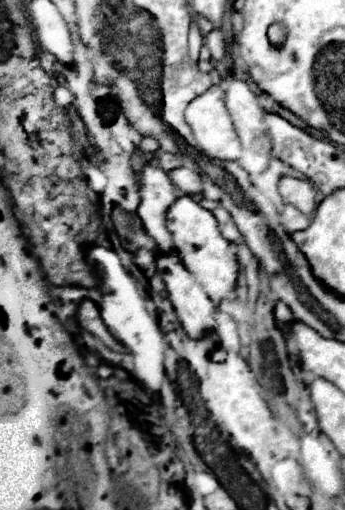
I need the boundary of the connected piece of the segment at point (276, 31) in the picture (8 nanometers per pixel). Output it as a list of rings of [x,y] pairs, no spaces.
[[[272,24],[272,26],[268,28],[268,40],[270,40],[270,44],[274,44],[276,48],[282,46],[284,36],[286,36],[286,30],[282,28],[282,24]]]

